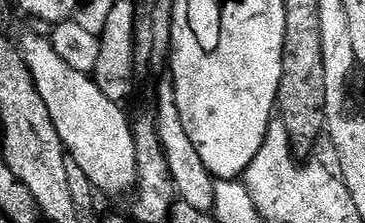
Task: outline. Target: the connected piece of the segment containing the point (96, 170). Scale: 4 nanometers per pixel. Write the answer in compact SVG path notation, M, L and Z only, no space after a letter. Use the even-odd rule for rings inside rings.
M25 34L21 52L41 99L45 99L45 107L49 107L49 119L53 119L53 127L57 127L57 135L61 135L63 148L88 175L89 183L99 191L130 194L135 187L137 159L133 125L123 114L124 106L108 99L101 87L97 87L94 76L73 71L73 67L53 51L46 36Z

